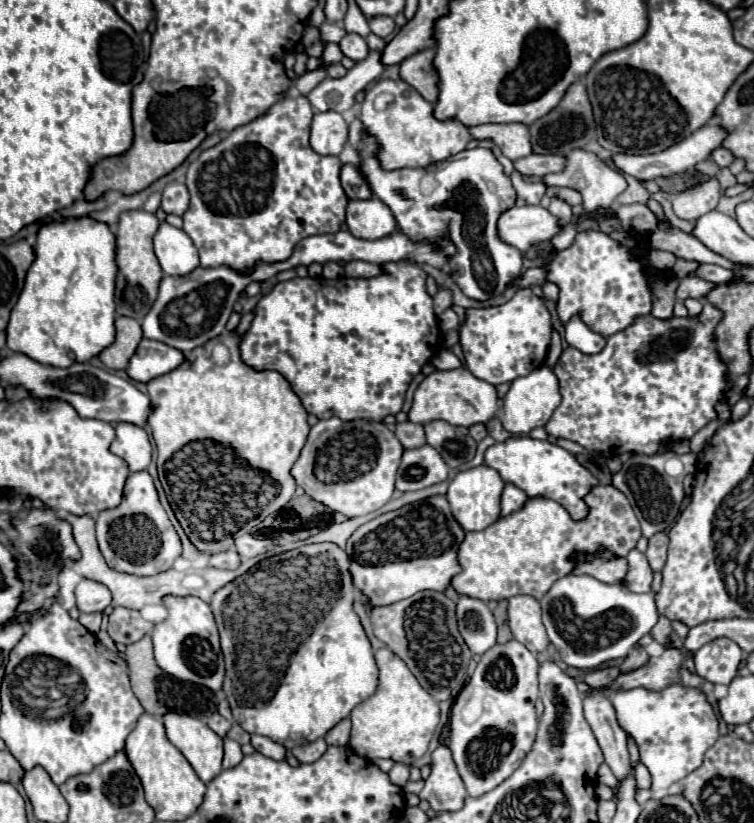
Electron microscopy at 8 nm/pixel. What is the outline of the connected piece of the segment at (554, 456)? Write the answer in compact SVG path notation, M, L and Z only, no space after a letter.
M508 437L502 443L494 443L486 451L486 465L496 469L506 483L514 483L526 491L528 497L542 495L558 501L572 515L572 519L582 519L588 513L588 507L584 507L584 495L598 483L598 479L592 477L572 453L560 445L532 437Z

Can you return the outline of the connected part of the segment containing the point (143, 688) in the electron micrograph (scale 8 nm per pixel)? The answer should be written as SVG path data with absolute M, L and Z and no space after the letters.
M144 635L140 641L128 645L124 651L124 659L128 663L132 691L138 697L138 701L142 703L142 707L146 709L146 713L162 717L168 711L176 711L176 713L192 713L192 715L204 717L204 715L208 715L208 713L212 715L216 711L216 695L210 689L188 683L188 681L178 681L158 667L154 653L152 653L150 635Z

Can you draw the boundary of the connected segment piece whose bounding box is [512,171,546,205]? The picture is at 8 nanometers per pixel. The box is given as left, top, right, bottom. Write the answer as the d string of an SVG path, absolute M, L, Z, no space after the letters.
M512 171L512 183L518 191L518 197L522 197L528 205L538 205L542 195L546 193L544 183L526 183L518 171Z

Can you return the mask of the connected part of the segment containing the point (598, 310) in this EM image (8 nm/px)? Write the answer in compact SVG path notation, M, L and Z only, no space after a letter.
M582 231L576 235L572 247L556 251L556 259L548 265L548 281L560 287L558 315L566 323L572 315L582 315L594 331L604 337L632 325L636 315L648 315L652 309L652 295L648 289L648 275L668 277L668 273L648 271L644 253L632 255L630 249L616 243L602 231Z

